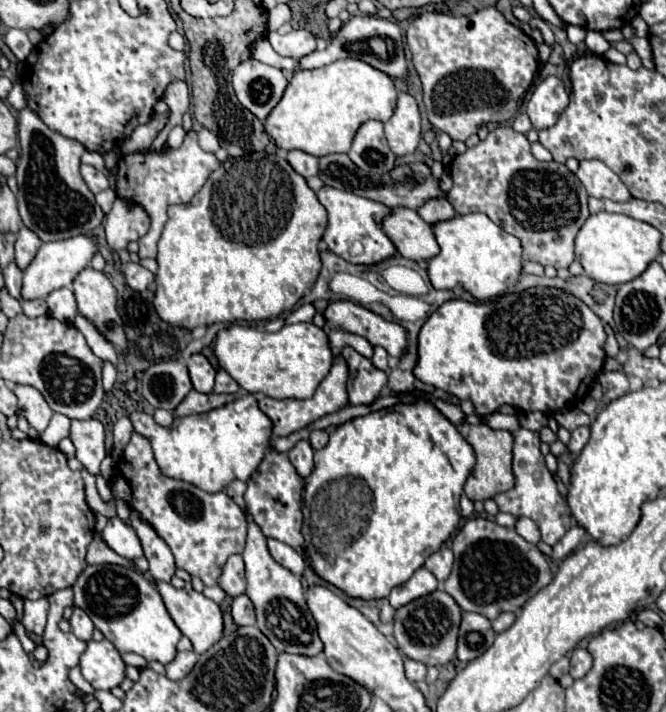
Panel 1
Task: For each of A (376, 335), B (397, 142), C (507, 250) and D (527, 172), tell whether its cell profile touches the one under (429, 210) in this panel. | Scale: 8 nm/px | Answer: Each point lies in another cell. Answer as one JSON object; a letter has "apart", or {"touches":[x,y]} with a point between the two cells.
{"A":"apart","B":"apart","C":{"touches":[444,219]},"D":{"touches":[450,204]}}

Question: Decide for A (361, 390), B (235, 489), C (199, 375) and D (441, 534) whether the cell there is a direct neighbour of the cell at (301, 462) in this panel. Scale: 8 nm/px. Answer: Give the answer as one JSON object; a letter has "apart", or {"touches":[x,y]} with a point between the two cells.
{"A":"apart","B":"apart","C":"apart","D":{"touches":[313,465]}}

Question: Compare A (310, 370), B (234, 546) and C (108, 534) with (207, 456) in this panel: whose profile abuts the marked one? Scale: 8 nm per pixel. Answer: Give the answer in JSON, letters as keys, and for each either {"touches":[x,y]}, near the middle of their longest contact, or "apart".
{"A":{"touches":[250,392]},"B":{"touches":[168,475]},"C":"apart"}

